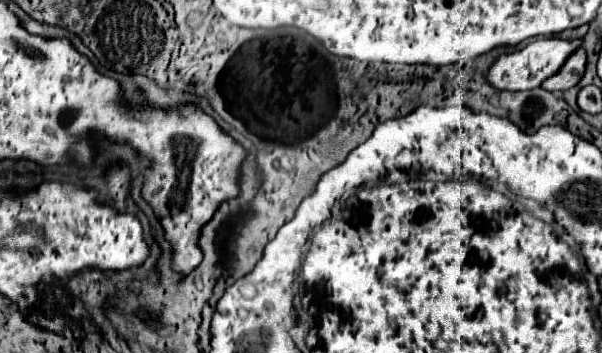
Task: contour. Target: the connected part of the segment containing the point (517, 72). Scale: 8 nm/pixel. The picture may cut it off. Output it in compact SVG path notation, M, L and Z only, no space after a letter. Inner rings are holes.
M536 39L532 43L528 43L524 49L512 51L512 53L502 53L486 71L486 81L500 89L500 91L526 91L526 89L534 89L540 87L540 83L554 75L566 61L566 57L570 57L570 53L574 53L576 47L580 47L582 41L564 41L564 39Z

